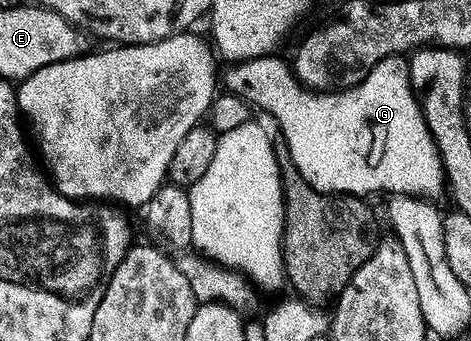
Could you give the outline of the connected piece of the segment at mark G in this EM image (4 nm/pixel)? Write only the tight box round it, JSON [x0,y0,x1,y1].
[222,54,446,198]

